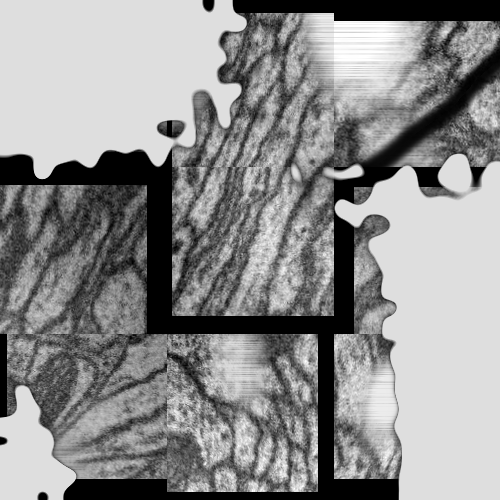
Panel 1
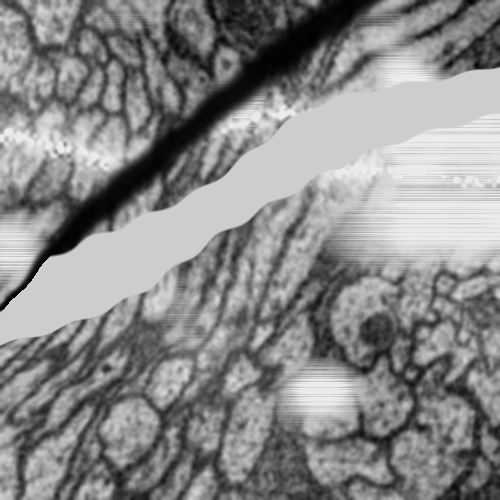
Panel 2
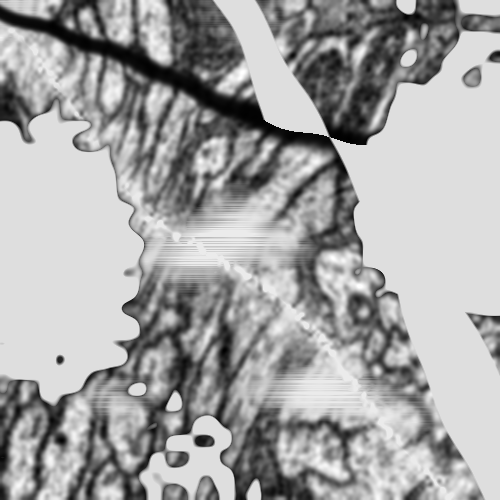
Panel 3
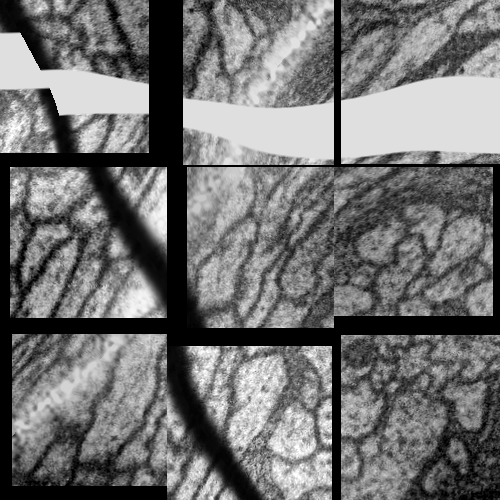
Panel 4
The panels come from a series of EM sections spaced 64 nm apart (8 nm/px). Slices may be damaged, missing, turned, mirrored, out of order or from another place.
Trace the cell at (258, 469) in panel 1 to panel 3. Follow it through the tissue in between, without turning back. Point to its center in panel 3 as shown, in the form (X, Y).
(74, 79)

